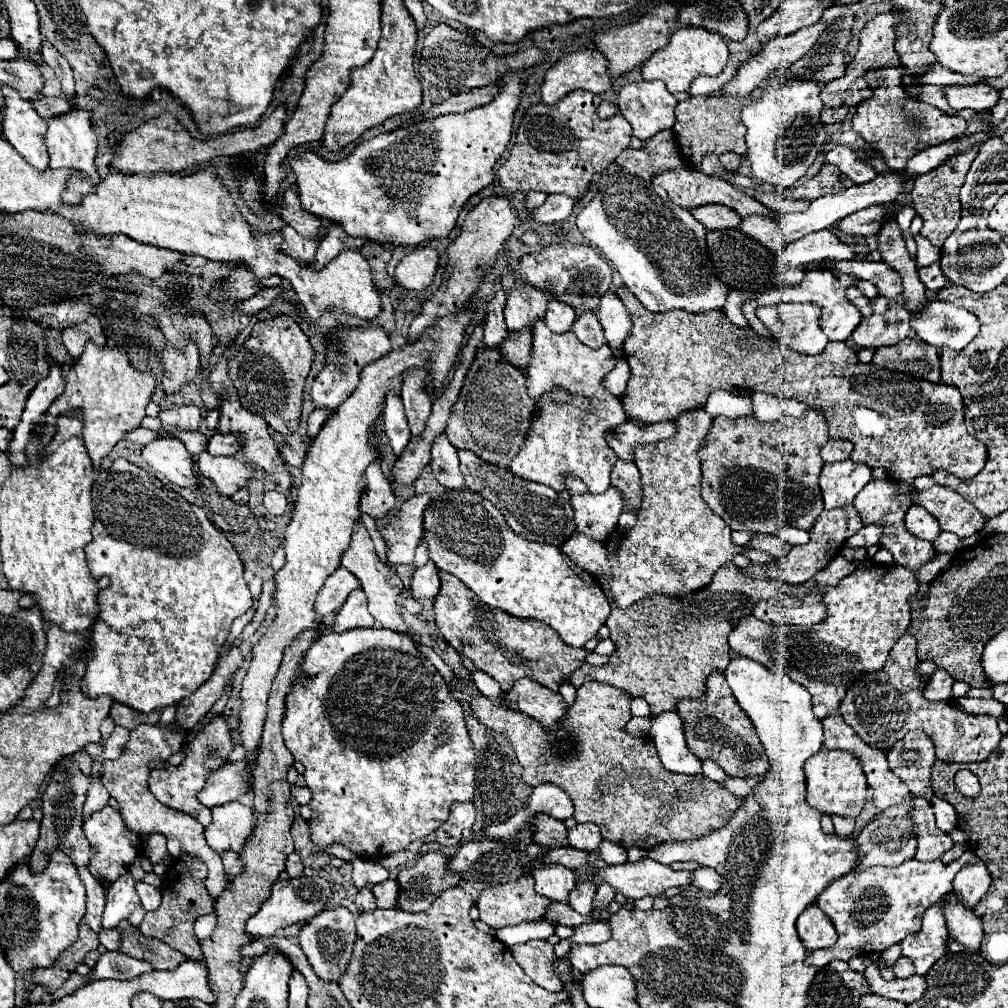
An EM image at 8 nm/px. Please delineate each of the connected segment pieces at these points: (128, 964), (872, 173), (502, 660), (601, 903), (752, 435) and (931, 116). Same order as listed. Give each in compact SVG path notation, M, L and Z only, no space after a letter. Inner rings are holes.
M118 950L114 952L104 952L92 972L86 976L88 982L100 980L100 978L118 978L118 980L130 980L134 976L140 976L144 972L152 972L152 964L146 960L136 960L130 958Z
M844 144L834 146L826 154L826 162L836 164L856 184L864 184L864 182L868 182L868 180L878 176L878 172L874 170L874 166L868 160L858 158L856 150L852 150L850 146L844 146Z
M440 570L440 582L442 588L434 600L434 616L440 634L448 640L448 644L452 644L452 648L488 672L504 692L508 692L510 686L524 676L540 680L540 684L556 690L554 686L558 686L564 676L584 664L588 652L584 648L564 644L564 640L560 640L548 624L516 618L504 610L482 604L480 598L464 586L464 582L448 572Z
M600 884L598 890L596 890L596 896L594 896L594 908L592 908L590 916L592 916L592 918L598 918L598 914L600 914L602 910L606 910L608 904L614 900L614 894L616 894L616 892L614 892L612 886Z
M808 406L804 416L792 418L782 416L776 422L760 422L752 416L726 420L716 418L712 428L700 448L702 460L702 498L708 508L718 514L732 530L748 532L766 532L776 534L786 524L810 530L820 512L824 510L822 494L818 488L818 474L824 466L820 458L820 448L830 440L828 422L824 420L822 410Z
M904 86L888 88L890 94L884 94L884 102L878 102L874 98L862 101L856 108L856 114L852 118L852 130L858 132L866 144L874 146L874 152L882 158L882 162L894 170L904 172L908 160L916 156L918 152L948 142L956 136L960 136L966 130L966 120L960 116L946 116L938 108L920 102L909 96Z

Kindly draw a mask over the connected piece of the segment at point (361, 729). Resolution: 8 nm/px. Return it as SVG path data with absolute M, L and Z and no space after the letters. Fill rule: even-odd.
M356 628L350 632L328 632L322 634L306 652L300 670L306 672L308 680L304 684L296 684L292 692L286 696L286 716L282 720L282 736L286 742L286 748L292 752L294 760L304 764L304 780L306 786L312 792L310 808L312 818L308 820L312 842L326 850L332 844L346 846L354 856L368 858L368 860L380 860L384 856L390 856L394 852L404 850L410 842L420 840L434 832L446 818L452 802L472 802L474 800L474 774L476 774L476 758L474 758L474 746L470 742L466 724L464 724L464 710L460 700L454 698L448 684L444 684L442 676L436 672L436 668L430 664L428 658L424 658L410 636L392 632L388 628Z

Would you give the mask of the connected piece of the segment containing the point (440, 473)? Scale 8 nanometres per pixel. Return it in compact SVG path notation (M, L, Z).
M442 432L436 436L436 442L432 442L432 458L430 466L434 472L434 478L448 490L464 490L464 478L458 468L458 456L456 448L450 444L446 434Z

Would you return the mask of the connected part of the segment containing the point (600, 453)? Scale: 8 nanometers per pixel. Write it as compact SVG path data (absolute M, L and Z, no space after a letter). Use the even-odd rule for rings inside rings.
M544 318L536 320L534 328L534 348L532 362L526 370L528 376L528 394L536 400L536 418L532 422L532 432L526 438L526 444L512 460L510 470L524 478L544 486L550 486L556 492L566 490L566 476L580 478L592 494L602 494L610 486L610 470L618 460L616 452L608 448L604 438L608 428L614 428L626 420L626 414L620 406L620 400L612 396L604 386L602 378L614 368L614 354L608 346L596 350L582 344L572 330L556 336L548 332ZM562 386L572 392L572 404L556 404L550 398L550 390Z

